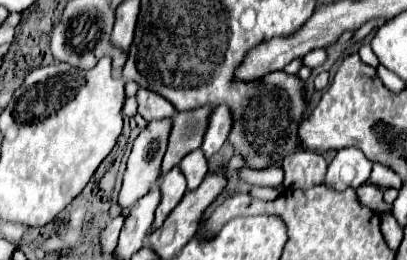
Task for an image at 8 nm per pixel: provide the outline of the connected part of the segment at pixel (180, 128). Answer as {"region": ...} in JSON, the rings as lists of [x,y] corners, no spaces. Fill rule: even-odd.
{"region":[[[216,105],[198,107],[192,111],[180,111],[172,117],[172,129],[168,135],[168,151],[164,155],[162,173],[176,167],[184,155],[200,149],[204,139],[204,129],[208,129],[208,117]]]}

